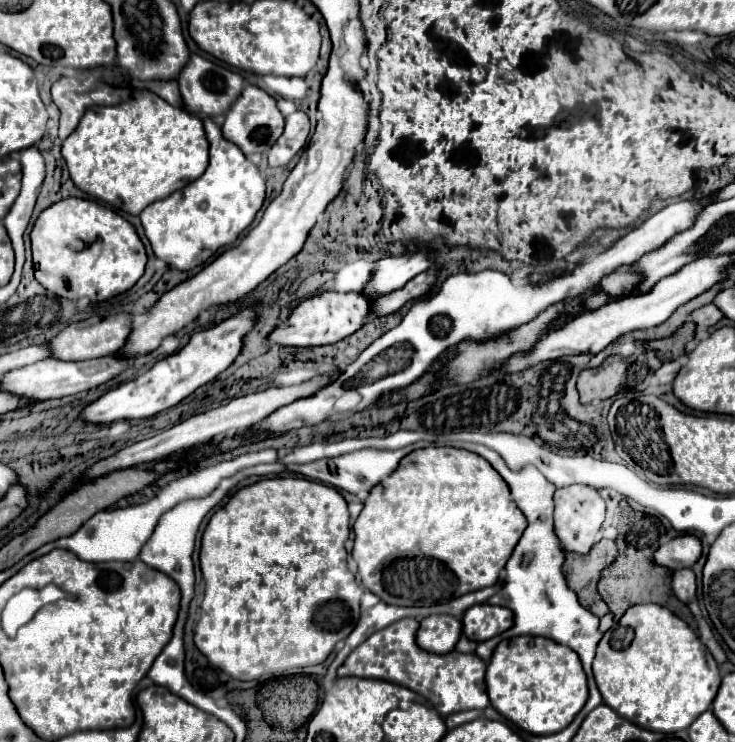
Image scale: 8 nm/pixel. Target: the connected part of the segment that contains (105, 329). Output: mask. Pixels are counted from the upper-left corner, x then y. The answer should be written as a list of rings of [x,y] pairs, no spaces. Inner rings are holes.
[[[119,313],[115,317],[93,315],[85,321],[71,323],[55,339],[51,339],[51,353],[53,353],[51,357],[61,359],[61,361],[85,361],[85,359],[97,359],[97,357],[117,353],[127,343],[131,329],[133,329],[133,315],[131,313]]]

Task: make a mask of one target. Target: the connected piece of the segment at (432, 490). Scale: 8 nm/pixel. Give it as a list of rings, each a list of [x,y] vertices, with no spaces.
[[[427,447],[427,449],[417,449],[417,451],[409,453],[407,457],[403,457],[399,467],[389,477],[385,477],[385,481],[377,483],[371,489],[371,493],[369,493],[365,505],[363,505],[361,515],[357,517],[357,521],[353,525],[355,545],[353,545],[353,553],[351,555],[357,561],[363,587],[369,589],[371,593],[375,593],[381,601],[385,601],[389,605],[403,605],[403,607],[409,607],[409,605],[417,605],[417,607],[437,605],[437,603],[453,601],[453,599],[457,599],[457,597],[461,597],[465,593],[471,593],[471,591],[495,585],[497,579],[499,579],[501,569],[505,567],[507,559],[511,557],[511,553],[513,553],[517,541],[521,539],[525,527],[527,527],[525,515],[519,513],[519,509],[517,509],[515,501],[511,499],[509,487],[505,485],[503,477],[497,477],[497,471],[483,457],[477,457],[471,451],[455,449],[455,447]]]

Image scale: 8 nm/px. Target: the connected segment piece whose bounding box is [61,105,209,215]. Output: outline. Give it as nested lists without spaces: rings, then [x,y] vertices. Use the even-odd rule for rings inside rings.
[[[117,105],[117,107],[91,107],[83,115],[79,127],[63,141],[63,157],[67,161],[67,169],[71,173],[73,183],[93,195],[99,197],[101,201],[123,207],[131,215],[139,215],[147,205],[151,205],[157,199],[165,199],[173,191],[189,185],[197,177],[203,175],[203,171],[209,165],[209,155],[207,155],[207,139],[205,139],[205,129],[203,121],[197,115],[191,115],[187,111],[183,113],[183,125],[179,123],[179,129],[175,125],[175,133],[163,133],[163,143],[135,143],[135,145],[117,145],[117,137],[123,137],[123,125],[127,125],[125,117],[111,125],[111,137],[109,129],[99,131],[99,115],[107,115],[107,111],[115,113],[129,113],[129,105]]]

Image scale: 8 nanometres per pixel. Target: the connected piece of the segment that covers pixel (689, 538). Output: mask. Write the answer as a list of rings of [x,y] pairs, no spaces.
[[[679,535],[655,551],[655,561],[671,571],[693,567],[701,557],[701,541],[695,535]]]

